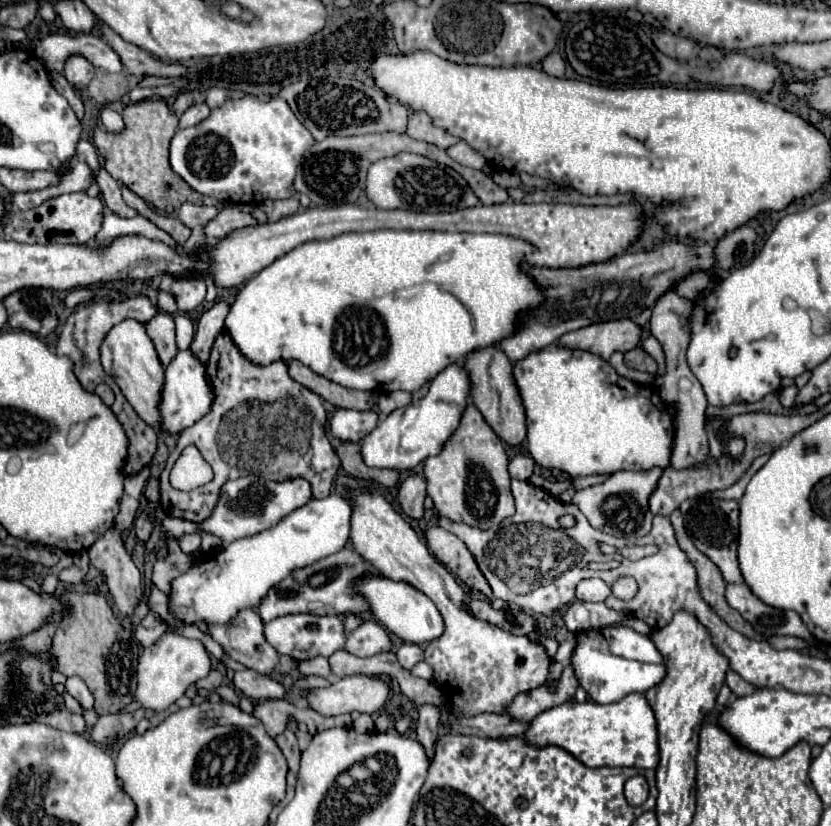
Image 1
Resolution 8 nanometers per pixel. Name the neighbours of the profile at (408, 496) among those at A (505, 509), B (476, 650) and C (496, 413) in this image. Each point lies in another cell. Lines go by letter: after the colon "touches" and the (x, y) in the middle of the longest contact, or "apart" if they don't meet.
A: touches (426, 482)
B: touches (404, 515)
C: apart

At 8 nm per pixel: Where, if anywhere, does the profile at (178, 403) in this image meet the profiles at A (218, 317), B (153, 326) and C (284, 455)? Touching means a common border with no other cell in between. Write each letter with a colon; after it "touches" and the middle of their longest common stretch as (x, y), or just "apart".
A: touches (196, 358)
B: touches (171, 359)
C: touches (210, 404)

